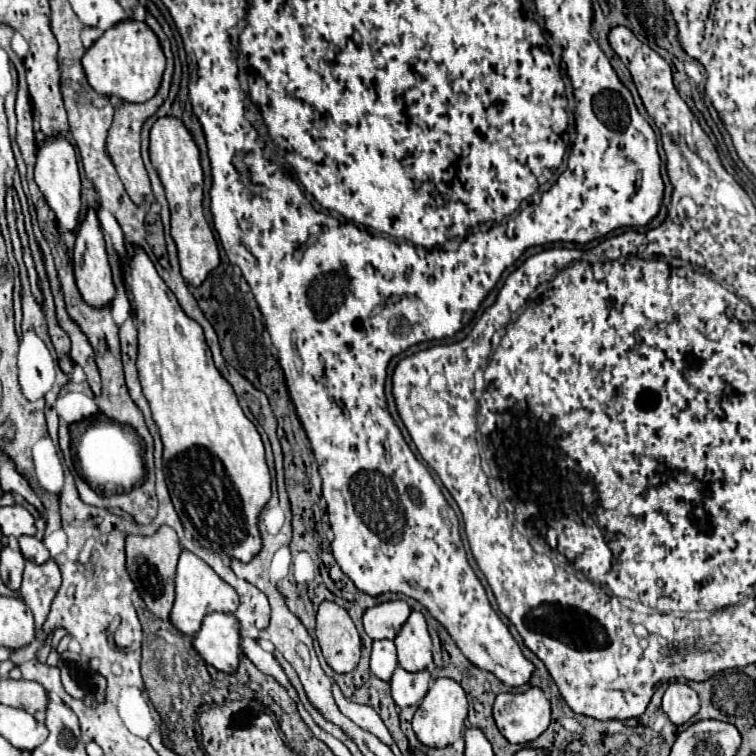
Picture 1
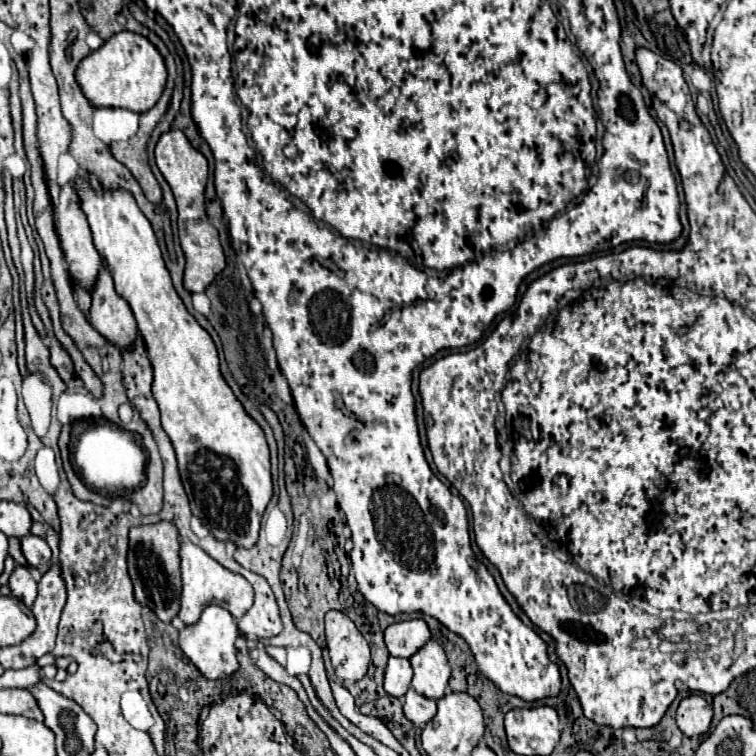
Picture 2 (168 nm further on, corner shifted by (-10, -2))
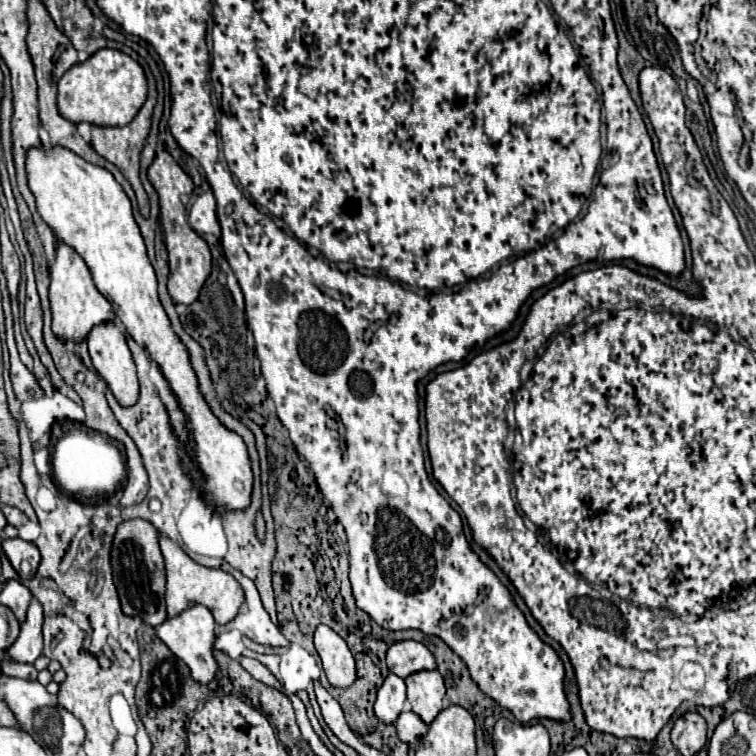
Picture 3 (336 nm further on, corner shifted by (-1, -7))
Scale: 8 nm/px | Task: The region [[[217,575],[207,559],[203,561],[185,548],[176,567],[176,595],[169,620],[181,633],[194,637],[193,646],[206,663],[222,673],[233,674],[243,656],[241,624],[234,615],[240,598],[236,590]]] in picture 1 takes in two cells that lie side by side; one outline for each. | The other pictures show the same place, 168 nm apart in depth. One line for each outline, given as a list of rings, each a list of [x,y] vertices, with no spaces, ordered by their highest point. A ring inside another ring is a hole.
[[[188,548],[181,553],[176,567],[176,587],[173,609],[169,620],[181,633],[194,637],[201,631],[201,624],[209,613],[219,612],[234,614],[240,604],[236,590],[221,580],[207,559],[199,559]]]
[[[209,613],[201,624],[201,631],[194,636],[193,646],[204,661],[225,674],[236,673],[242,654],[240,622],[234,614]]]

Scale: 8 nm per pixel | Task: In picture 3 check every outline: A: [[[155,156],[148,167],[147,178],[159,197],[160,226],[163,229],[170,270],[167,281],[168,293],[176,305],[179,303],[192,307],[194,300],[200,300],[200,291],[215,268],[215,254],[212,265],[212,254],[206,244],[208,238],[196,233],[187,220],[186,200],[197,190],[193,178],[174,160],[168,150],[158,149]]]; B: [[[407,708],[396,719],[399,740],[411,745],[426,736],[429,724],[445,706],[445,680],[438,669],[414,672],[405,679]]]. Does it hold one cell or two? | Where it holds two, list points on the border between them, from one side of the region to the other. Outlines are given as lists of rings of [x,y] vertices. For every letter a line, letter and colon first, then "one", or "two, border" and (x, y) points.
A: one
B: two, border (407, 708), (410, 708), (428, 725)

